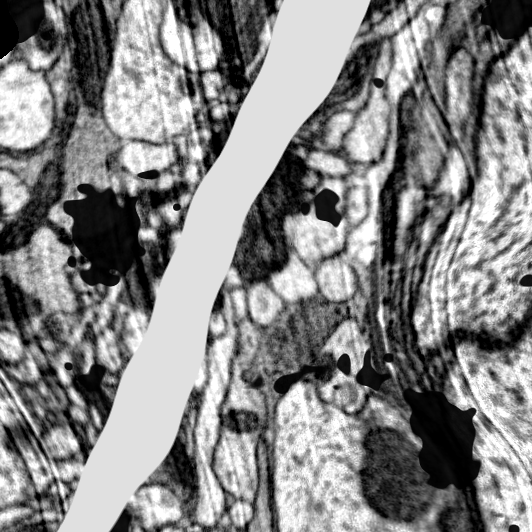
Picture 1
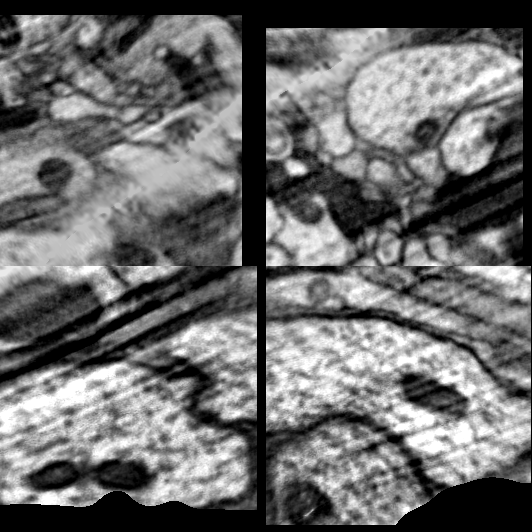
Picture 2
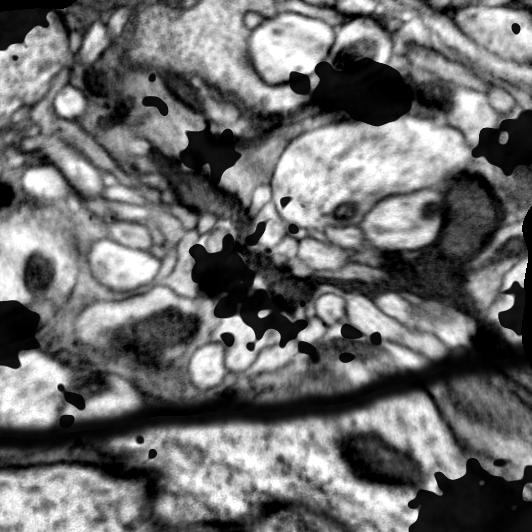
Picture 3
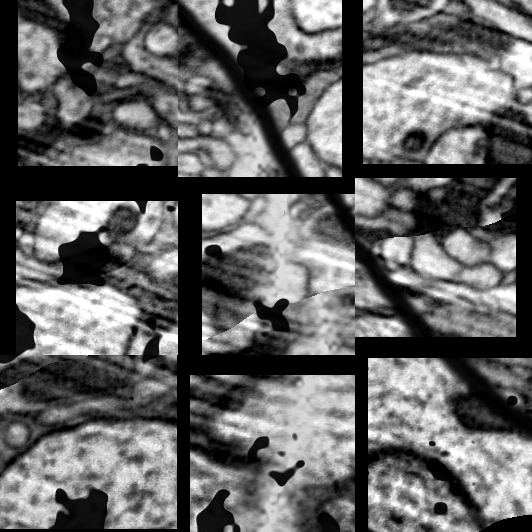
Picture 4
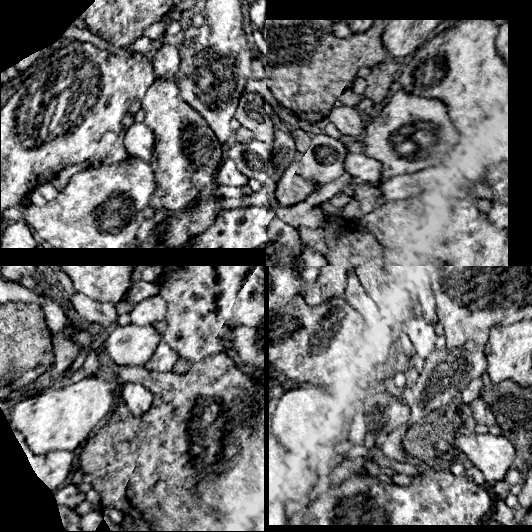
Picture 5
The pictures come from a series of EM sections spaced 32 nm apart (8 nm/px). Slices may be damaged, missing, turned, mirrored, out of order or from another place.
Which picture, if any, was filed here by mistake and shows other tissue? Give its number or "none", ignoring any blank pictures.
5

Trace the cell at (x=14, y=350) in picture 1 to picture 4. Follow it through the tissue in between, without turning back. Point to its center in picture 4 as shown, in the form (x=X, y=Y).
(x=163, y=40)

